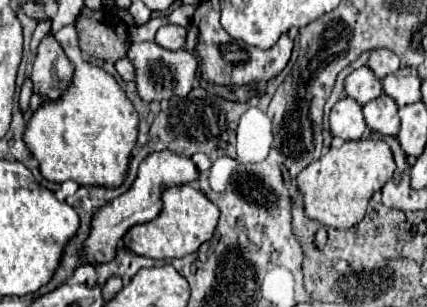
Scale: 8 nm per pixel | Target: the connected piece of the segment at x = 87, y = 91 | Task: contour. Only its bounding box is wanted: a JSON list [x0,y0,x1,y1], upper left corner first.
[24,24,138,188]

